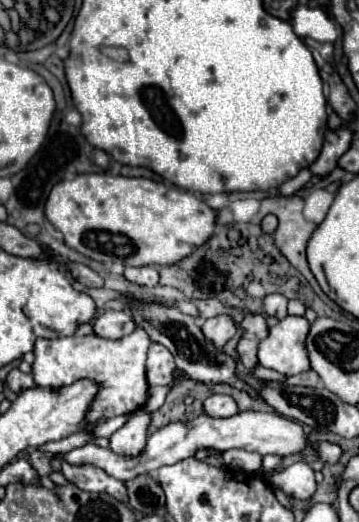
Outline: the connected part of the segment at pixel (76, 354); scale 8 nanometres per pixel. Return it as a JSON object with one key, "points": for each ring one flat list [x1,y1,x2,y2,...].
{"points":[[136,328,132,334,120,340,106,340,100,336,66,336,44,340,38,338,34,344,36,360,32,364,32,376,38,386,66,386,80,378,90,378,98,382,102,388,88,412,90,422,98,422,100,418,114,418,120,414,132,414,144,408,148,396,146,382,146,354,152,340]]}

